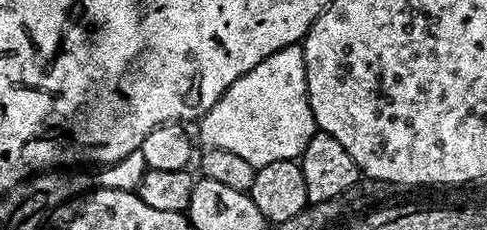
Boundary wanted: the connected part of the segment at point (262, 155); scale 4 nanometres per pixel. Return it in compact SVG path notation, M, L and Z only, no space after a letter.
M291 44L258 62L254 70L242 74L238 82L234 82L210 106L208 113L200 117L200 140L204 148L221 148L238 154L244 161L250 162L250 166L256 169L262 166L270 166L270 162L282 162L283 160L299 160L300 155L306 150L310 138L318 131L316 119L310 110L308 101L308 83L306 82L306 62L304 61L304 49L300 44Z

